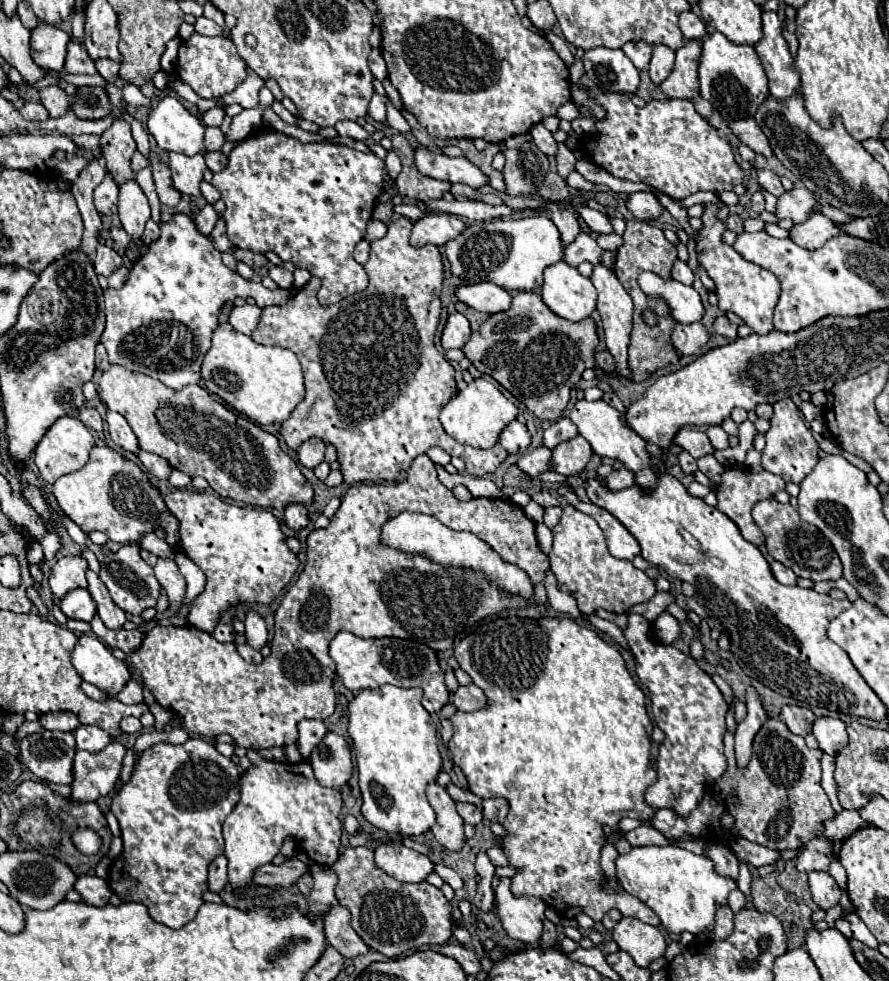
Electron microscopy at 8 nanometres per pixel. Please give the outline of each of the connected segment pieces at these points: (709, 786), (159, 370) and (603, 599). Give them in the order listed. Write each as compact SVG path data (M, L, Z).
M629 614L629 624L623 630L635 656L637 676L649 690L655 724L665 732L657 756L657 782L647 788L645 802L655 810L673 808L679 816L687 816L705 792L713 792L715 780L727 768L723 756L727 702L709 674L677 648L651 642L649 630L651 624L639 614Z
M173 214L171 222L161 222L161 236L147 246L147 252L135 260L127 282L119 290L105 290L107 324L101 344L107 348L109 362L125 366L131 372L141 372L161 380L165 386L179 390L201 380L201 362L211 346L211 334L217 328L217 316L227 300L237 296L255 298L259 308L285 304L291 298L289 290L269 290L263 284L241 278L221 262L221 252L213 248L211 240L201 234L187 214Z
M573 506L563 508L561 520L553 528L553 550L549 554L549 562L557 576L559 590L573 594L579 610L585 614L593 614L597 608L621 614L635 604L647 602L657 592L645 572L637 570L629 560L619 560L609 554L599 524Z

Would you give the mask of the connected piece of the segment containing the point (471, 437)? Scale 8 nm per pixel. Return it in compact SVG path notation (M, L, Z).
M477 378L441 410L439 418L445 432L453 436L457 442L473 448L493 448L499 440L501 430L509 422L513 422L515 416L517 416L517 406L511 400L507 400L497 386L493 386L483 378Z

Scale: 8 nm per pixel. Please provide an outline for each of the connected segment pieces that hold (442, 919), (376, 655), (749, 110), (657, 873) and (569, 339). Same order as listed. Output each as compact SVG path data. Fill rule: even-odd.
M347 848L331 866L339 876L337 900L351 912L351 926L363 942L387 958L397 958L421 946L445 944L453 936L451 904L443 892L429 882L403 884L377 868L369 848Z
M339 632L329 644L331 658L337 664L337 676L351 690L375 690L383 684L393 684L399 688L419 686L423 688L423 706L429 714L437 714L449 700L449 690L443 680L443 672L437 662L435 650L421 642L401 640L401 638L369 638L363 640L351 632Z
M721 32L709 34L703 40L703 54L699 62L699 84L701 84L701 96L707 102L711 102L711 106L721 116L727 116L727 120L751 118L769 96L767 76L753 46L733 44Z
M675 844L631 848L627 856L617 858L617 876L621 886L645 902L661 920L667 932L711 932L715 926L717 904L725 906L731 890L737 888L733 878L725 878L713 870L707 856L697 856Z
M519 292L507 312L493 314L479 332L471 334L463 352L479 372L495 378L537 418L557 420L581 372L595 366L595 346L597 334L591 318L569 322L553 314L535 292Z

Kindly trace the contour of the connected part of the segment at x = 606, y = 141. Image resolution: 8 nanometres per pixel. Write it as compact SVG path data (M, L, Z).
M581 86L599 106L605 108L605 118L593 118L591 110L587 106L577 106L579 116L581 118L589 118L597 132L591 136L583 138L583 148L581 152L599 168L603 168L605 172L609 172L611 176L619 178L619 180L629 180L629 182L645 182L653 188L657 188L659 192L675 198L675 200L683 200L689 194L695 194L699 190L729 190L735 194L743 194L745 186L743 186L743 172L735 162L731 144L721 138L717 134L717 130L705 120L701 118L691 100L651 100L645 104L645 108L637 108L631 98L627 94L611 94L611 92L601 92L601 90L593 90L587 86Z

